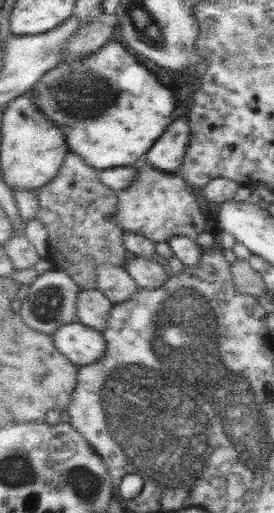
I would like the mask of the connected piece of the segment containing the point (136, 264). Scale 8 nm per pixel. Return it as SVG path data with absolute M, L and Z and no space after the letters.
M131 256L126 267L142 289L156 290L170 280L170 273L166 272L166 268L153 259Z

